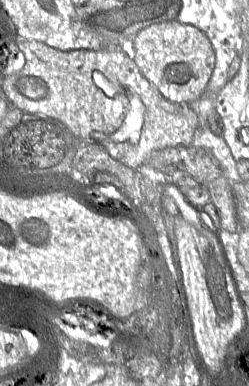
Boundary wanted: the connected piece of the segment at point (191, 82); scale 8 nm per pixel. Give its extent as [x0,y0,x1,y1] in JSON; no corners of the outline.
[121,20,215,103]

